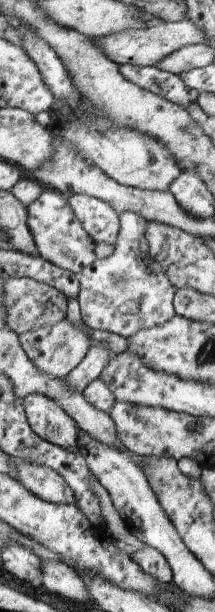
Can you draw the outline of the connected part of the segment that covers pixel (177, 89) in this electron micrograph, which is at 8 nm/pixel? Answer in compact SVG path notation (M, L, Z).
M121 65L118 68L125 79L167 101L185 108L197 101L198 93L194 89L188 88L179 75L156 67Z

